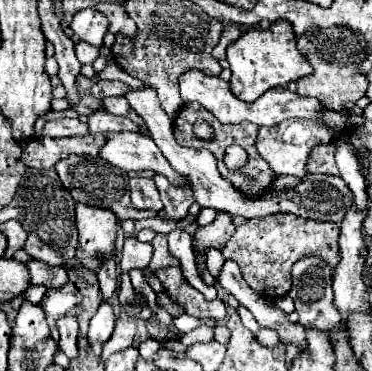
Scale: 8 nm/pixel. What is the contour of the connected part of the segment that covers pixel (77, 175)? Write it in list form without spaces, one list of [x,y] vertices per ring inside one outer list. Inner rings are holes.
[[[68,156],[64,160],[60,160],[56,166],[56,172],[64,184],[64,188],[72,194],[72,198],[76,202],[88,204],[88,206],[96,206],[96,208],[108,208],[112,210],[120,220],[142,220],[144,212],[136,210],[130,202],[130,194],[128,194],[128,174],[122,170],[116,170],[108,164],[102,164],[98,158],[90,158],[90,156]]]

